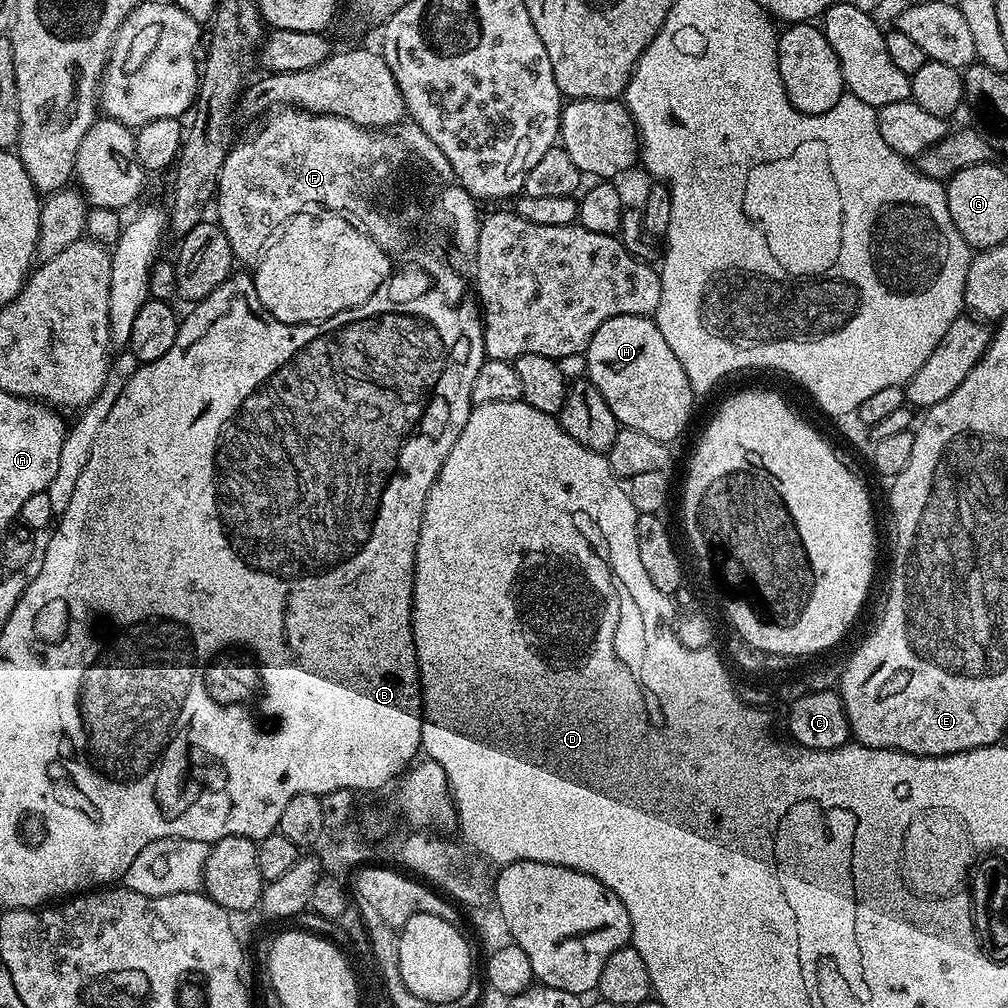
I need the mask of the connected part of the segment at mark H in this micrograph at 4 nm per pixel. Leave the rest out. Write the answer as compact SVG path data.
M622 314L602 322L594 338L590 338L586 355L587 379L606 398L614 418L623 427L666 445L687 430L694 393L682 362L674 358L674 350L662 338L655 319Z

